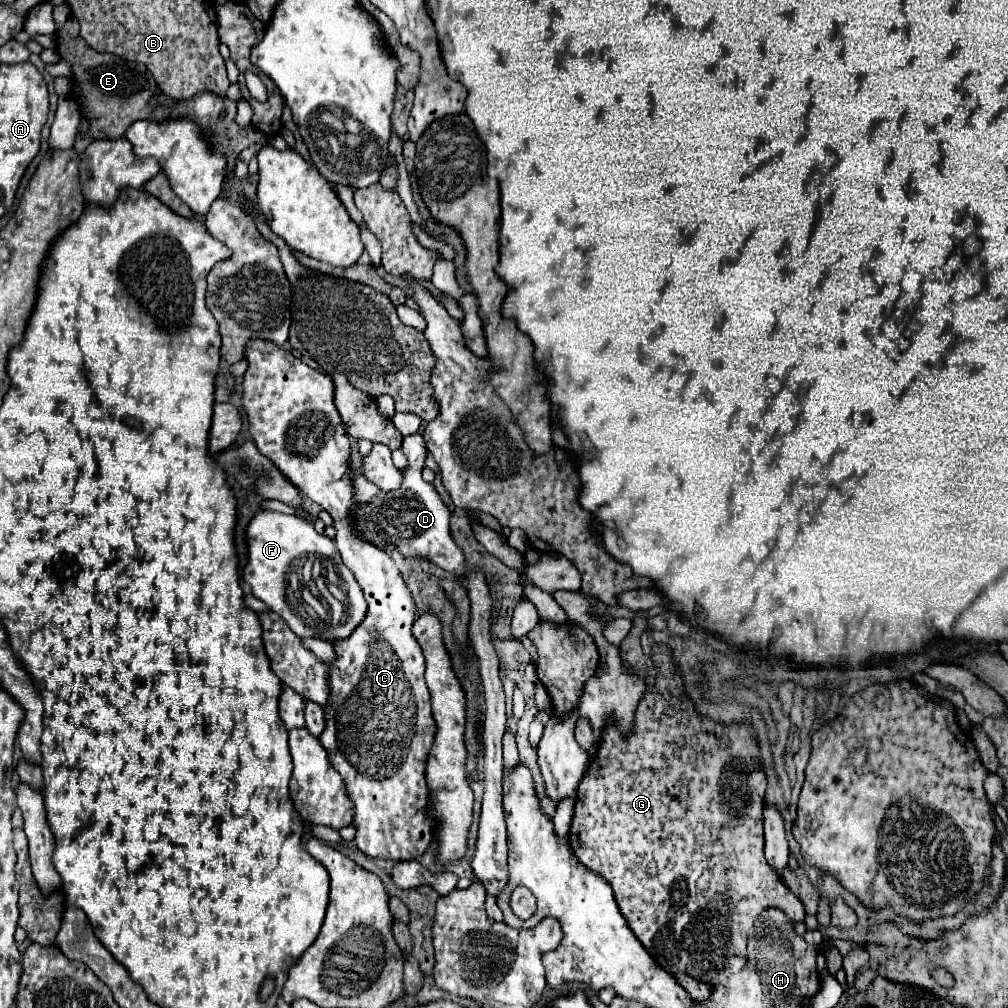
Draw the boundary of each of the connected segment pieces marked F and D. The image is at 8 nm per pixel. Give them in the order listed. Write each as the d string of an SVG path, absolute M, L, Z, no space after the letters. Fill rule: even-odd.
M263 510L251 518L251 522L245 530L245 538L247 538L247 564L243 568L243 580L251 586L253 596L263 600L273 612L277 612L297 636L301 636L301 638L317 636L323 640L347 638L361 624L361 620L365 618L365 612L367 612L367 602L363 598L363 592L361 592L357 580L353 578L351 570L341 562L335 542L327 536L317 534L311 522L301 520L295 514ZM309 554L327 556L335 562L335 566L339 566L339 576L341 576L343 584L347 584L347 620L343 620L343 624L333 626L327 622L327 614L323 614L323 608L319 608L321 602L315 596L311 596L311 592L307 590L307 586L301 580L301 568L297 568L297 566Z
M421 434L403 438L403 454L407 456L407 472L403 474L403 484L397 492L387 492L383 498L371 500L371 504L357 504L351 512L351 524L355 534L363 540L375 544L379 550L393 554L399 552L403 558L427 560L441 566L447 572L463 576L465 558L449 532L449 510L435 492L435 488L423 480L421 470L425 464L425 440Z

